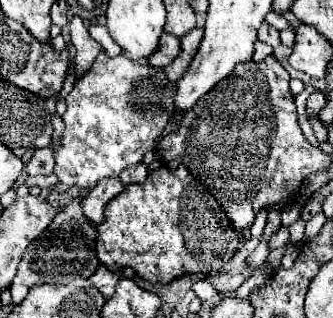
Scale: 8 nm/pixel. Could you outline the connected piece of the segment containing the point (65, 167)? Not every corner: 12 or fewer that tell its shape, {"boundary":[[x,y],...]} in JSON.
{"boundary":[[101,51],[65,97],[55,175],[89,191],[157,145],[175,83]]}

